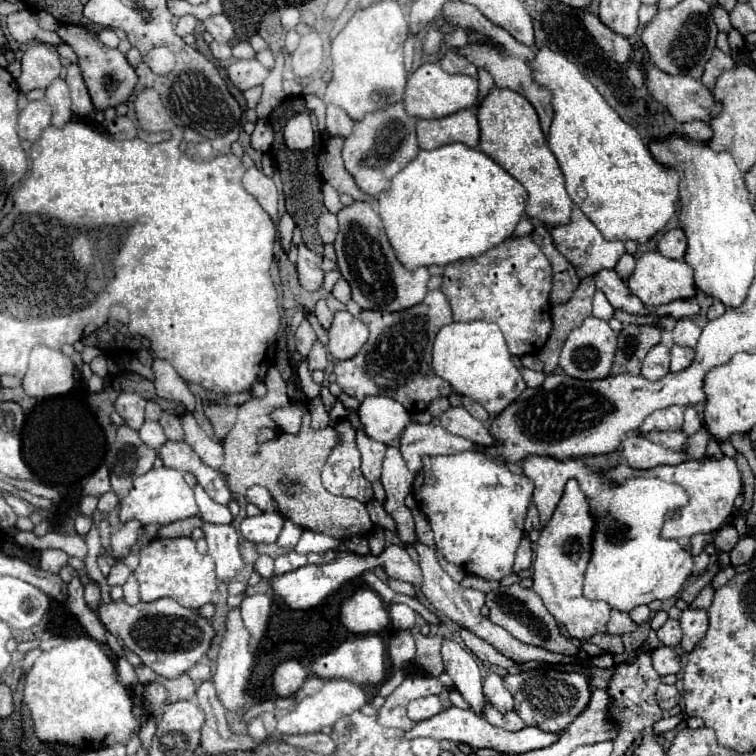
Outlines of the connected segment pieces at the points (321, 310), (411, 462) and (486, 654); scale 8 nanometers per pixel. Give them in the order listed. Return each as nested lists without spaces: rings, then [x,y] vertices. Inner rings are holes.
[[[320,300],[318,304],[316,304],[316,318],[320,320],[320,324],[322,324],[322,328],[328,332],[330,330],[330,326],[332,326],[332,318],[334,318],[334,314],[328,310],[328,306],[326,306],[326,302],[324,300]]]
[[[410,422],[406,430],[400,436],[400,452],[406,462],[406,466],[412,472],[418,472],[422,466],[422,456],[436,456],[436,454],[454,454],[460,450],[474,450],[476,444],[472,444],[466,438],[454,436],[446,432],[442,426],[432,424],[416,424]]]
[[[462,630],[460,632],[460,636],[462,636],[462,640],[464,640],[464,644],[472,650],[472,654],[478,658],[478,660],[484,660],[484,662],[490,662],[490,664],[494,664],[503,668],[510,668],[512,666],[516,666],[512,660],[508,660],[508,658],[504,658],[498,650],[494,650],[488,642],[484,642],[484,640],[480,640],[480,638],[476,638],[470,630]]]

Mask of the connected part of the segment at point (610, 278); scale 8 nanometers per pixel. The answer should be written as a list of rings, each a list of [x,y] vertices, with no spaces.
[[[600,270],[596,276],[596,288],[602,290],[608,298],[608,302],[618,308],[618,310],[624,310],[628,314],[650,314],[648,308],[640,302],[640,298],[636,298],[628,286],[618,278],[618,274],[614,270]]]

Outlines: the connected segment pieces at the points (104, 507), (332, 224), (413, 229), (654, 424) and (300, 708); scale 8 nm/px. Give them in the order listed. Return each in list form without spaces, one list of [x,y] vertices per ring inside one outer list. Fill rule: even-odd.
[[[106,492],[104,496],[100,496],[100,500],[98,500],[98,510],[102,512],[102,514],[106,514],[106,512],[110,512],[110,510],[114,510],[116,506],[118,506],[118,496],[114,494],[114,492]]]
[[[324,212],[324,214],[318,218],[318,234],[320,234],[322,242],[324,242],[324,244],[332,244],[334,238],[336,238],[336,230],[338,230],[336,216],[330,214],[330,212]]]
[[[446,144],[436,150],[420,150],[418,156],[392,178],[390,188],[378,196],[378,212],[396,256],[408,270],[414,270],[418,266],[446,266],[456,260],[476,258],[492,246],[498,246],[514,234],[516,224],[525,213],[526,202],[526,188],[482,150],[464,144]]]
[[[668,406],[664,410],[652,412],[640,426],[640,432],[652,432],[652,430],[680,430],[682,428],[682,406]]]
[[[326,680],[324,688],[318,694],[304,698],[300,704],[296,704],[296,708],[290,714],[280,718],[278,732],[284,734],[284,736],[320,732],[324,726],[332,726],[336,720],[340,720],[344,716],[350,716],[352,712],[360,710],[366,702],[368,702],[368,698],[366,698],[364,686],[354,684],[352,680]]]

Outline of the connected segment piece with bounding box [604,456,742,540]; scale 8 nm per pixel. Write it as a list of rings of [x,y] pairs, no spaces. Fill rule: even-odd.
[[[724,456],[722,460],[698,460],[698,462],[682,462],[678,466],[656,466],[652,470],[642,470],[642,472],[632,470],[628,466],[618,466],[614,470],[606,470],[604,474],[608,480],[614,480],[614,482],[624,482],[624,478],[630,478],[632,474],[652,474],[652,476],[664,478],[668,482],[680,484],[688,492],[690,502],[688,502],[688,506],[684,506],[684,510],[680,510],[680,514],[674,514],[664,524],[664,538],[676,538],[676,540],[718,530],[730,516],[730,512],[734,508],[734,498],[738,496],[738,492],[742,488],[742,480],[740,480],[736,462],[728,456]]]

